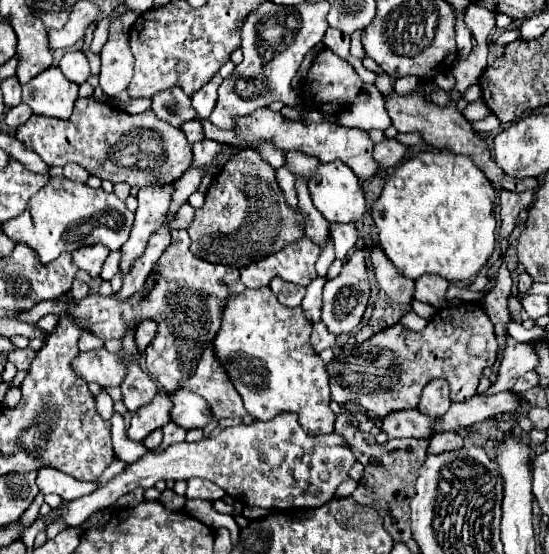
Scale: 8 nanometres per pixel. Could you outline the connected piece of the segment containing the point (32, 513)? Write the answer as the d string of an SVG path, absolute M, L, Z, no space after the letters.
M38 494L38 496L36 496L36 500L32 502L32 506L24 512L24 516L22 516L22 520L20 520L20 522L22 522L22 526L30 526L30 524L38 518L38 510L40 510L40 506L42 506L42 504L44 504L44 494Z

